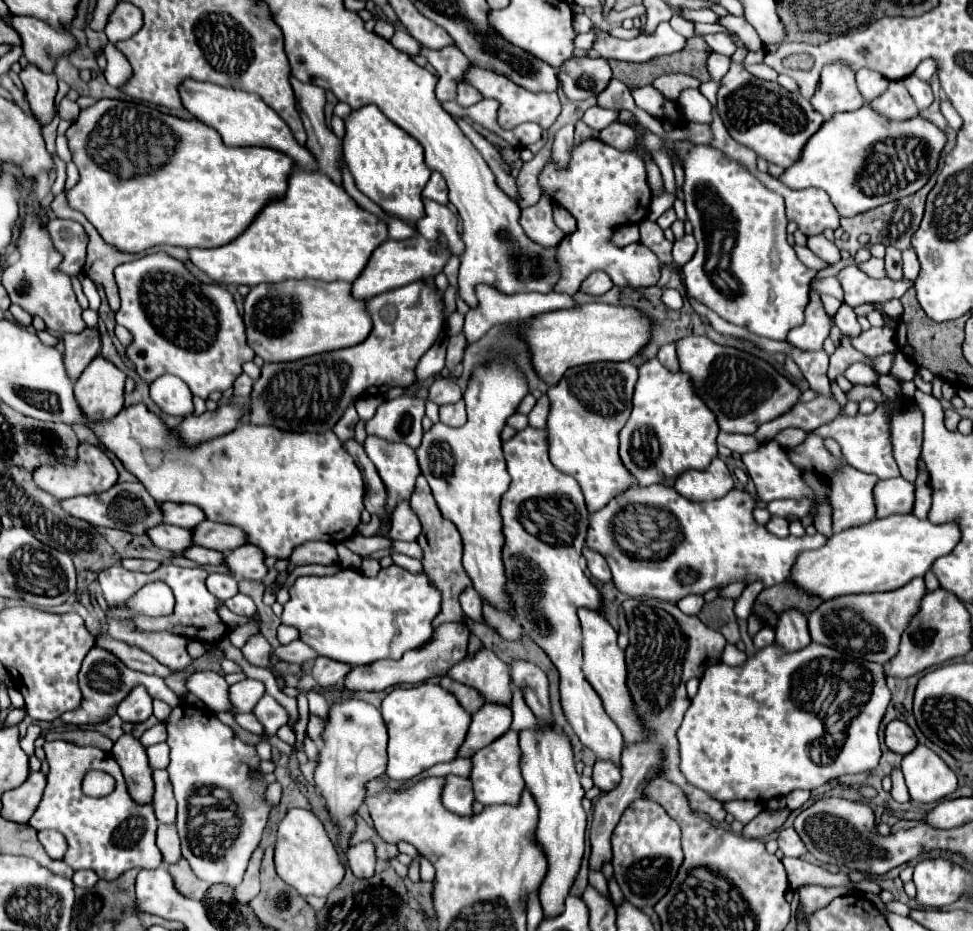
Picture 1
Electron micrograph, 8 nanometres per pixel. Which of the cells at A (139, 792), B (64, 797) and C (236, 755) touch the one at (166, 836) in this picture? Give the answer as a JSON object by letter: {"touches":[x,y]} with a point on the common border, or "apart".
{"A":"apart","B":{"touches":[157,845]},"C":{"touches":[179,838]}}

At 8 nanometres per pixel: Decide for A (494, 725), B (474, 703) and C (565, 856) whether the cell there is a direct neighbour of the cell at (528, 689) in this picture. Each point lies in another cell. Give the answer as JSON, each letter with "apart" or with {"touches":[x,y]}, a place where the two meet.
{"A":"apart","B":"apart","C":{"touches":[543,721]}}

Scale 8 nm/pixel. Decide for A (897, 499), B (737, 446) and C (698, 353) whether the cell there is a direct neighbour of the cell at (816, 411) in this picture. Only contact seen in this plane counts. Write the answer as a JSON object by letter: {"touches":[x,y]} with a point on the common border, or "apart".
{"A":"apart","B":{"touches":[757,439]},"C":{"touches":[775,418]}}

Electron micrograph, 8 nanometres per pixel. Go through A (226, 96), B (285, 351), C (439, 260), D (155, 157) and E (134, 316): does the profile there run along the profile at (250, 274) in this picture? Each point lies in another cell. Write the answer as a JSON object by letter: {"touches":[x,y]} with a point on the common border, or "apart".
{"A":{"touches":[305,169]},"B":{"touches":[302,278]},"C":{"touches":[367,260]},"D":{"touches":[250,222]},"E":{"touches":[218,283]}}

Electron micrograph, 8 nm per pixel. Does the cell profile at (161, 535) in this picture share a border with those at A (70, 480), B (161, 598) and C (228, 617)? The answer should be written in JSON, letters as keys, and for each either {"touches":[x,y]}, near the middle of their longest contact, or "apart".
{"A":"apart","B":"apart","C":"apart"}

